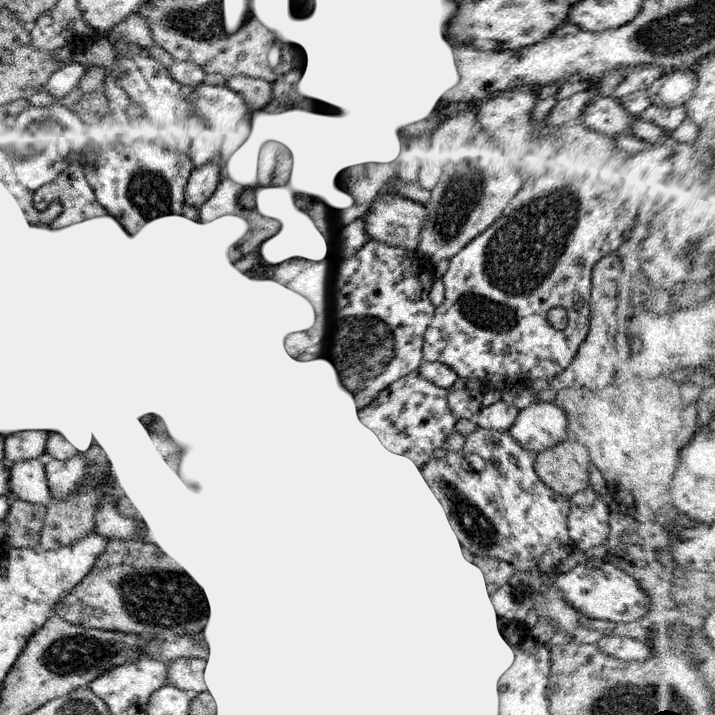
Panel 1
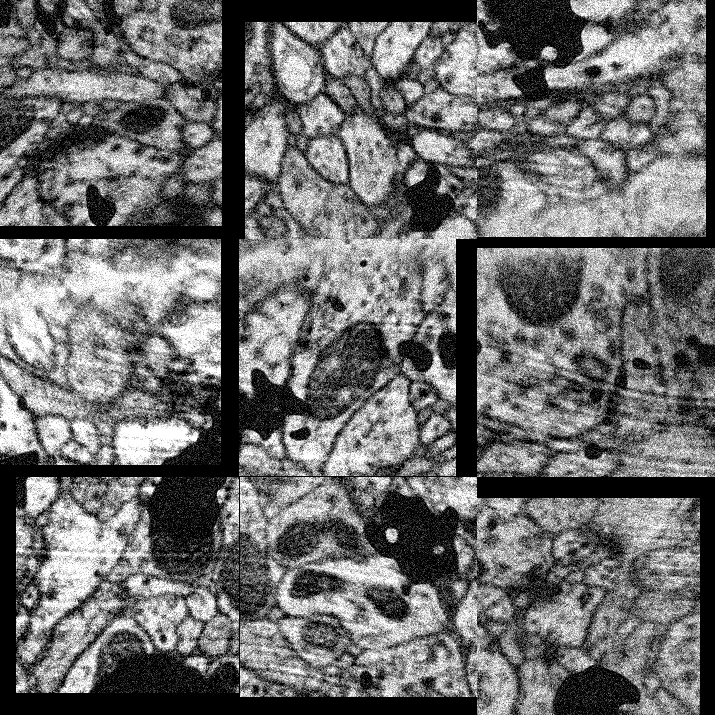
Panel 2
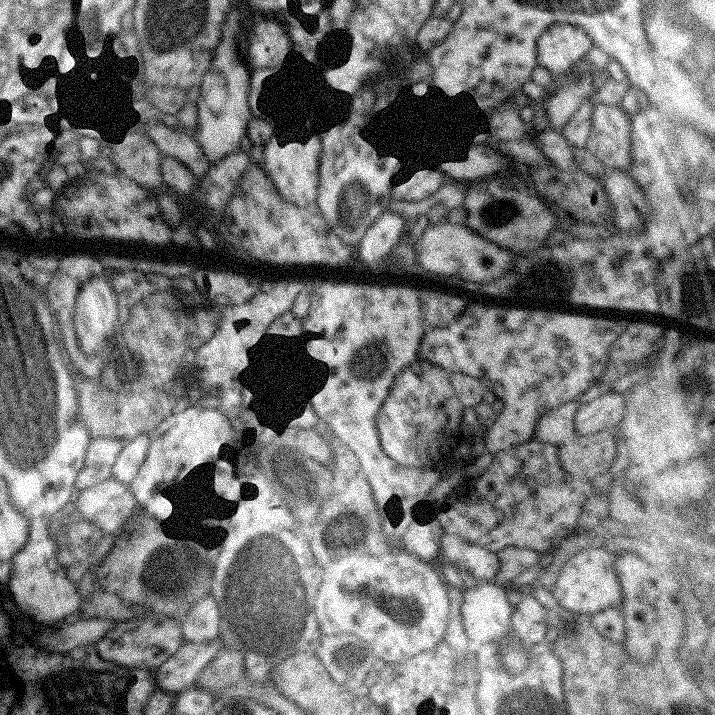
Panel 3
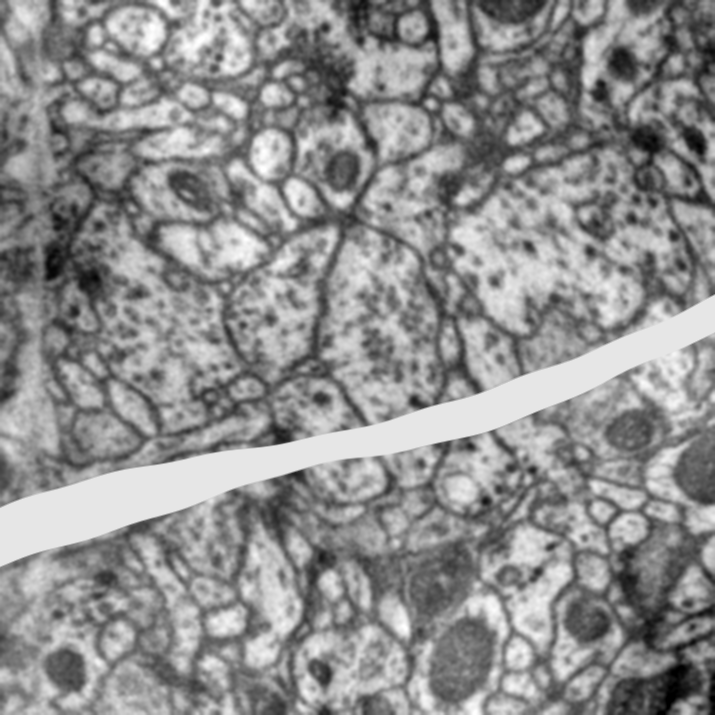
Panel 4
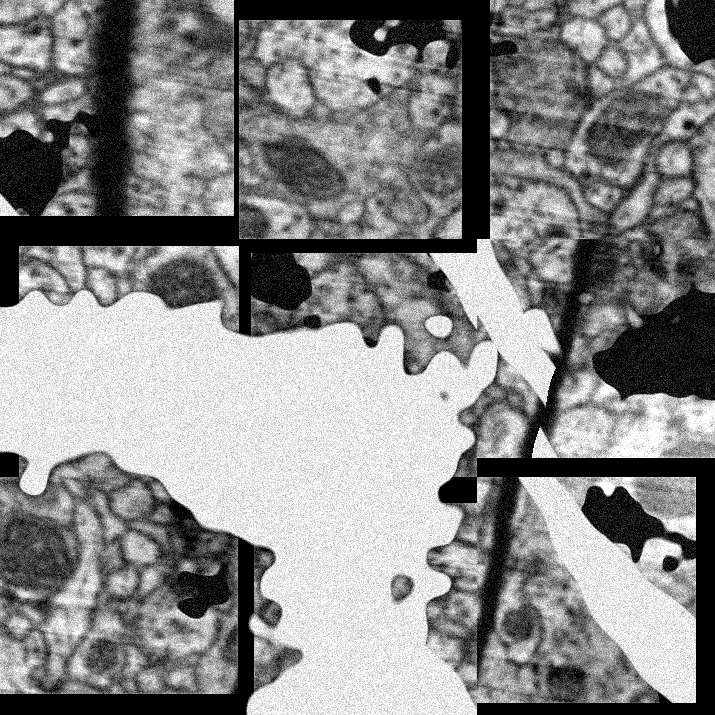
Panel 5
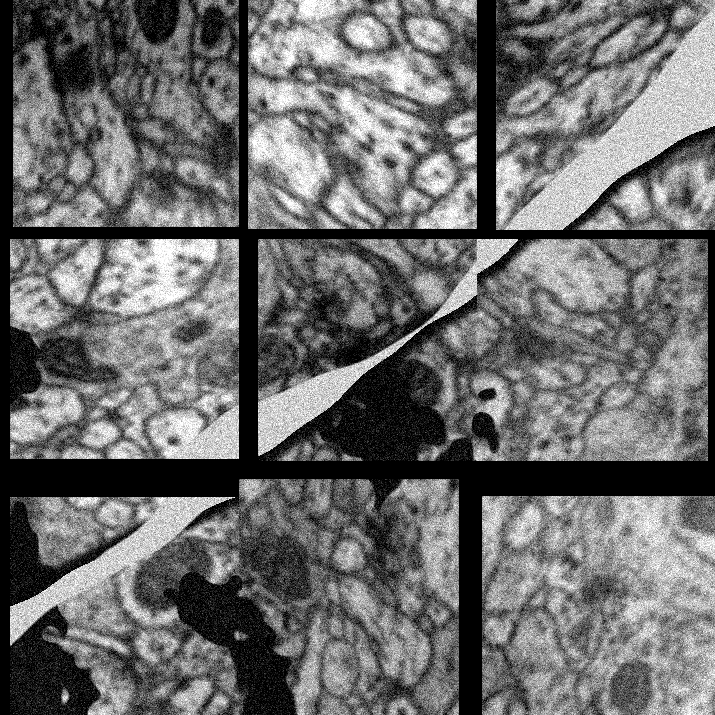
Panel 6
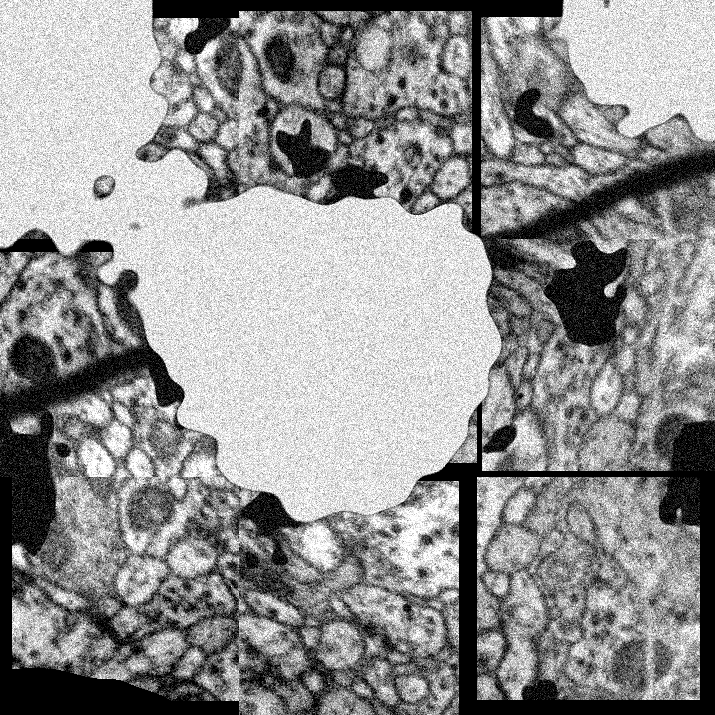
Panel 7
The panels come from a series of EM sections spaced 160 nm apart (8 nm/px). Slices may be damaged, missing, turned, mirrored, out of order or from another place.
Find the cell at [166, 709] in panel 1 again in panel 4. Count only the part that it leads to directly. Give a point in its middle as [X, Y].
[521, 685]

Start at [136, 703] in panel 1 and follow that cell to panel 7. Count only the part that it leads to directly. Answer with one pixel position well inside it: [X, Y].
[147, 513]

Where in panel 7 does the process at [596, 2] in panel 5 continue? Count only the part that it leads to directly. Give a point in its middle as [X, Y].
[117, 440]

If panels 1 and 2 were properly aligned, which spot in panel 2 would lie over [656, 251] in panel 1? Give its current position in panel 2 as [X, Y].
[680, 292]

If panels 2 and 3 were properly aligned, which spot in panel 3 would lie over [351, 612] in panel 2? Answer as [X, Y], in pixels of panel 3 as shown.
[375, 628]

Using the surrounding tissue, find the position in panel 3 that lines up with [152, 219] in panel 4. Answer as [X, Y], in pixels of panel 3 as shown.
[555, 255]

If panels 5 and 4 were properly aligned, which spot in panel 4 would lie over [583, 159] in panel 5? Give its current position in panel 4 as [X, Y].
[616, 637]

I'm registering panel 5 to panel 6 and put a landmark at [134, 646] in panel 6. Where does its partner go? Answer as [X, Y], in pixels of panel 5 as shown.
[584, 185]

